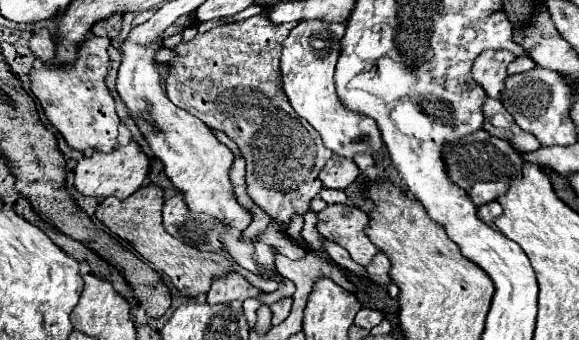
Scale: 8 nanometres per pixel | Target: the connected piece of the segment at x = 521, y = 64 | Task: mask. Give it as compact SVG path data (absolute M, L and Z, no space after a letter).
M518 57L508 65L508 75L516 75L516 73L524 73L530 71L532 67L536 67L536 63L530 57Z

